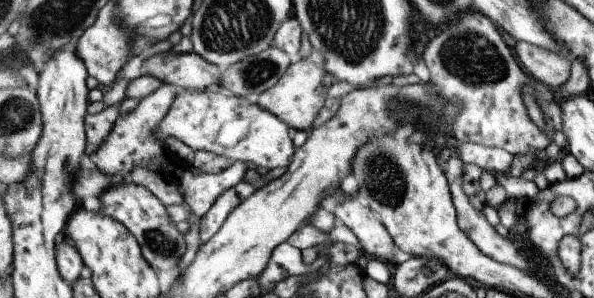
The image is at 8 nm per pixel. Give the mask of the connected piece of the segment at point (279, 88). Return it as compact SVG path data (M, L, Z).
M313 47L309 55L304 59L294 59L287 73L280 82L265 93L262 93L256 101L264 110L275 114L281 121L295 130L304 130L309 133L313 127L313 121L317 119L321 108L327 101L327 89L321 86L321 80L328 73L324 66L325 56L322 51Z

